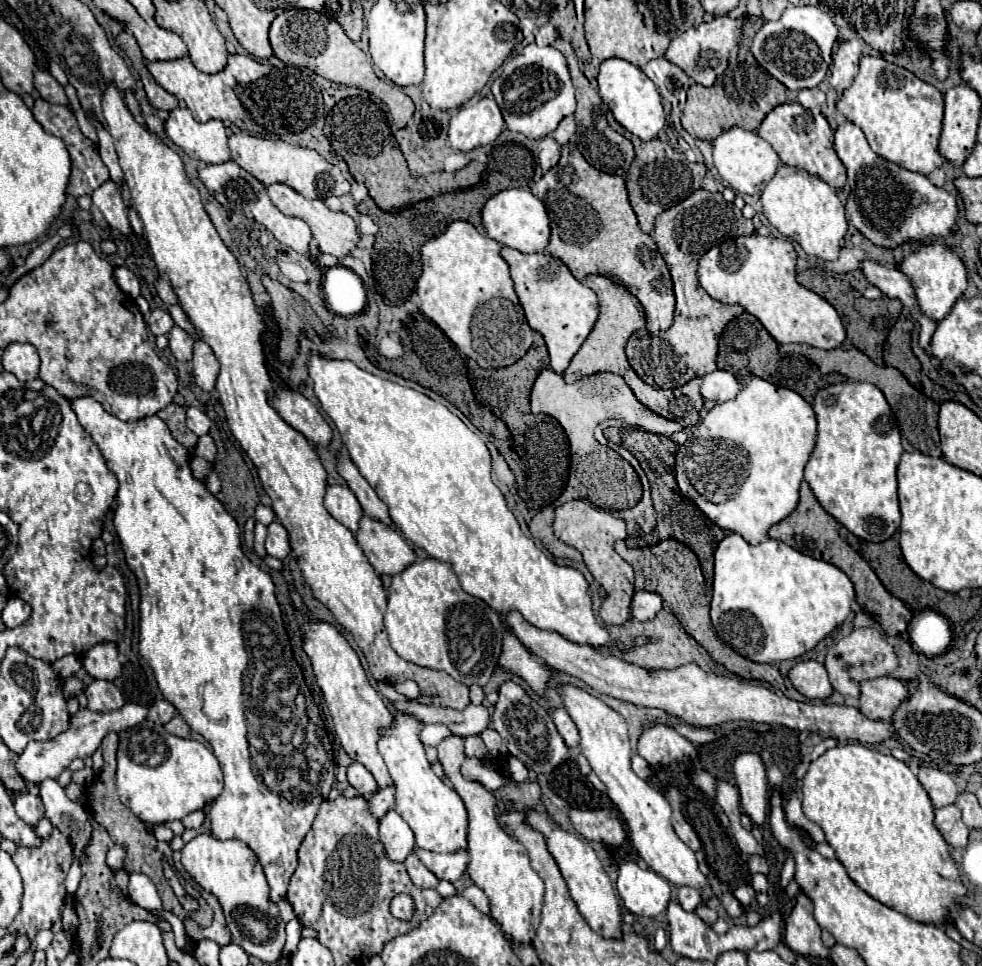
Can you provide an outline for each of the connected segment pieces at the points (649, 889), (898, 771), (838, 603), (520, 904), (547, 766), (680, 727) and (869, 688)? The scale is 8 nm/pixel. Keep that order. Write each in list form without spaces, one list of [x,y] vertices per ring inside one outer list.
[[[634,861],[618,867],[616,889],[624,907],[638,917],[654,917],[670,901],[670,883],[650,869],[640,869]]]
[[[860,743],[828,749],[810,763],[802,779],[802,811],[824,831],[828,845],[836,851],[836,859],[846,867],[850,879],[884,905],[916,921],[940,925],[944,911],[950,911],[956,899],[966,895],[966,887],[948,853],[948,845],[934,827],[932,801],[904,761]]]
[[[740,535],[724,537],[714,553],[714,595],[712,595],[712,625],[718,637],[742,657],[756,663],[778,663],[796,659],[814,649],[850,615],[854,601],[852,581],[838,567],[802,555],[784,541],[766,539],[758,545],[746,543]]]
[[[452,735],[438,745],[438,759],[446,771],[446,777],[452,781],[456,793],[466,805],[468,811],[468,855],[470,863],[466,873],[470,879],[486,893],[490,901],[490,915],[500,925],[504,937],[510,943],[532,945],[538,925],[540,925],[540,907],[544,897],[544,881],[530,867],[528,851],[522,843],[504,833],[504,829],[496,823],[494,795],[484,789],[480,783],[472,783],[460,775],[460,765],[464,761],[464,743],[462,737]]]
[[[504,681],[498,687],[498,703],[494,705],[492,725],[500,733],[510,755],[518,757],[534,773],[550,773],[554,767],[570,757],[568,747],[564,739],[560,739],[560,733],[556,731],[556,725],[552,723],[548,711],[542,709],[534,699],[530,699],[524,687],[514,681]]]
[[[668,723],[668,727],[680,731],[680,735],[684,735],[686,739],[690,739],[694,745],[704,745],[704,743],[710,743],[710,741],[718,739],[718,735],[714,731],[708,731],[708,729],[692,729],[686,723],[678,723],[678,725]]]
[[[878,677],[860,683],[860,711],[868,719],[890,721],[896,707],[908,699],[908,687],[896,677]]]

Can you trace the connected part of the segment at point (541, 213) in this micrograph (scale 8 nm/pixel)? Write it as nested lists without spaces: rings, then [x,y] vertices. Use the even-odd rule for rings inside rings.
[[[528,187],[512,188],[490,197],[482,209],[482,221],[488,237],[494,241],[518,249],[520,253],[540,253],[550,241],[550,217],[544,203],[528,191]]]

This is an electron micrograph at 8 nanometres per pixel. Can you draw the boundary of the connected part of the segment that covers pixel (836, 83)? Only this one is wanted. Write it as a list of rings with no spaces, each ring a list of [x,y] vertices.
[[[844,41],[838,51],[834,51],[832,59],[832,79],[830,85],[836,89],[838,95],[842,95],[844,89],[848,89],[858,73],[858,61],[862,57],[862,47],[858,47],[858,41]]]

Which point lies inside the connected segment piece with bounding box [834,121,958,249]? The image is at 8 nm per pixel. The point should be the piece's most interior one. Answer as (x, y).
(889, 205)

